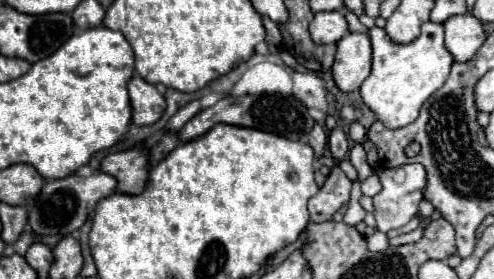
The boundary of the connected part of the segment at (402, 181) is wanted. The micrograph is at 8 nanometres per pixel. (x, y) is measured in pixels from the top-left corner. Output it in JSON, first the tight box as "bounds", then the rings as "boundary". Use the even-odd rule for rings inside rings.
{"bounds":[373,164,427,232],"boundary":[[[405,164],[393,170],[379,170],[383,190],[373,196],[377,230],[389,232],[391,228],[405,226],[417,212],[427,184],[425,168],[421,164]]]}

